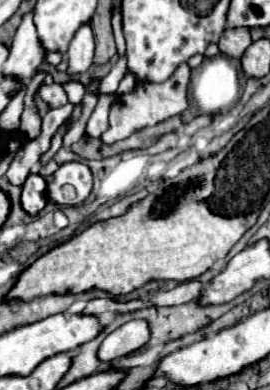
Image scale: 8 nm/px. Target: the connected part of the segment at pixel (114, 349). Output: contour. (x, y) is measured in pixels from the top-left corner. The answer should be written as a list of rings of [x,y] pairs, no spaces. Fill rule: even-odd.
[[[143,319],[127,321],[125,325],[117,327],[113,333],[109,333],[105,337],[105,341],[101,343],[101,347],[97,351],[97,357],[103,363],[113,361],[115,357],[129,355],[129,353],[141,349],[149,339],[151,339],[151,329],[149,329],[147,321],[143,321]]]

